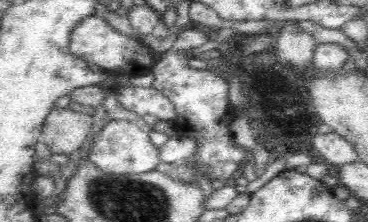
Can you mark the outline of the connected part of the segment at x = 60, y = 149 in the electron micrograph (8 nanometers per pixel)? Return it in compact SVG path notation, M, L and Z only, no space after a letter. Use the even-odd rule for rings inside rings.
M54 107L45 119L40 138L51 154L70 156L90 139L91 124L91 115Z

